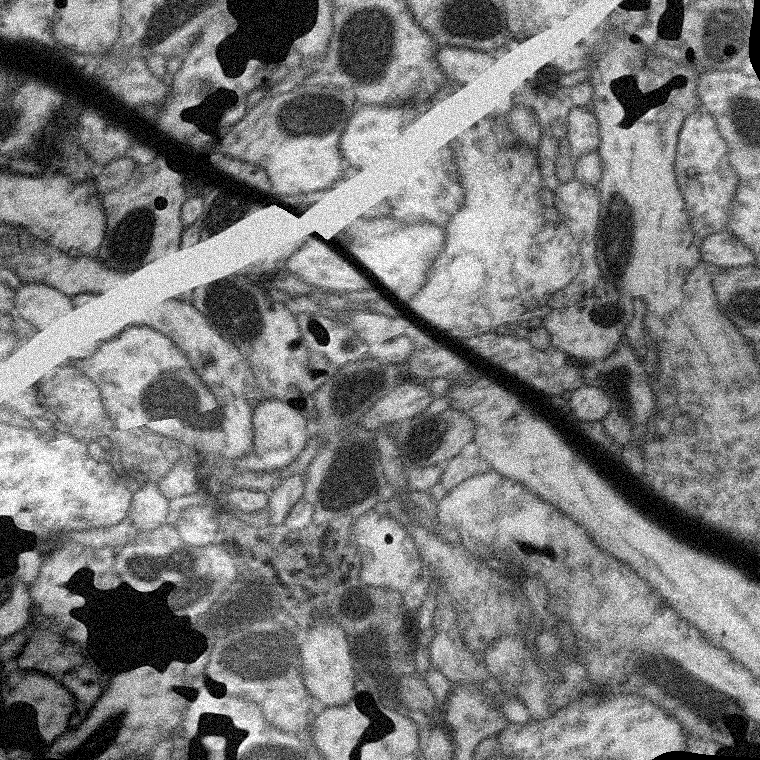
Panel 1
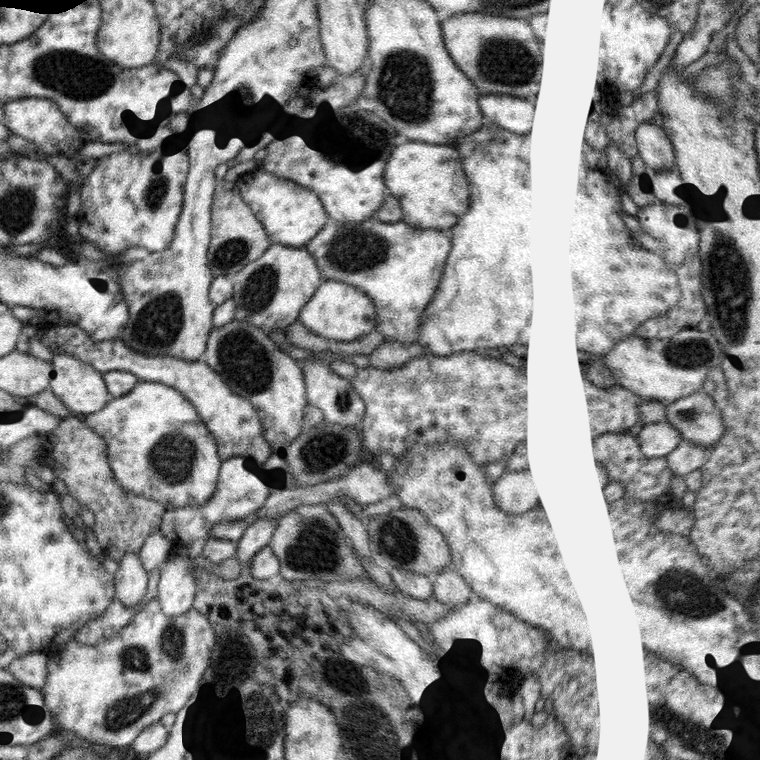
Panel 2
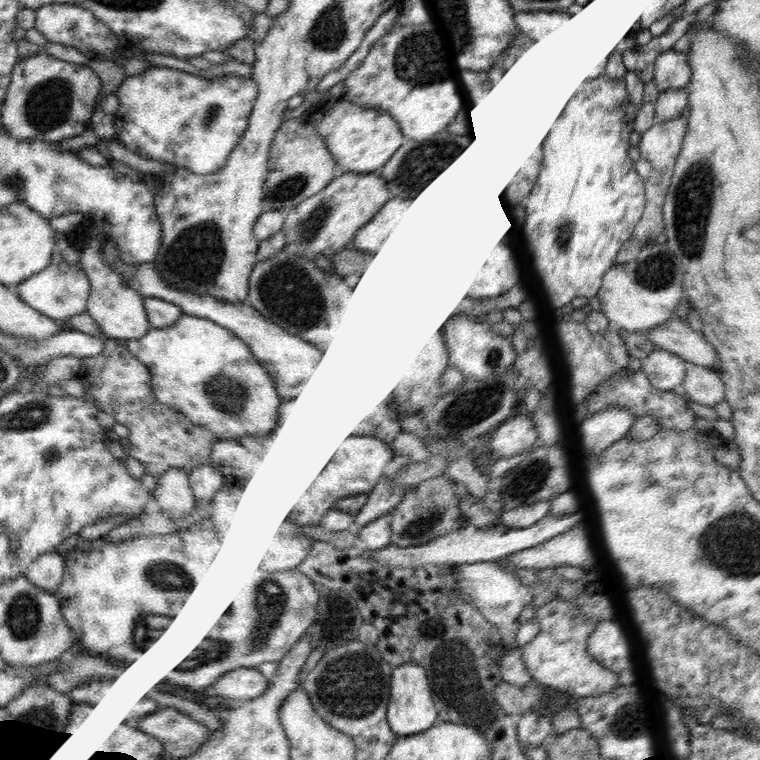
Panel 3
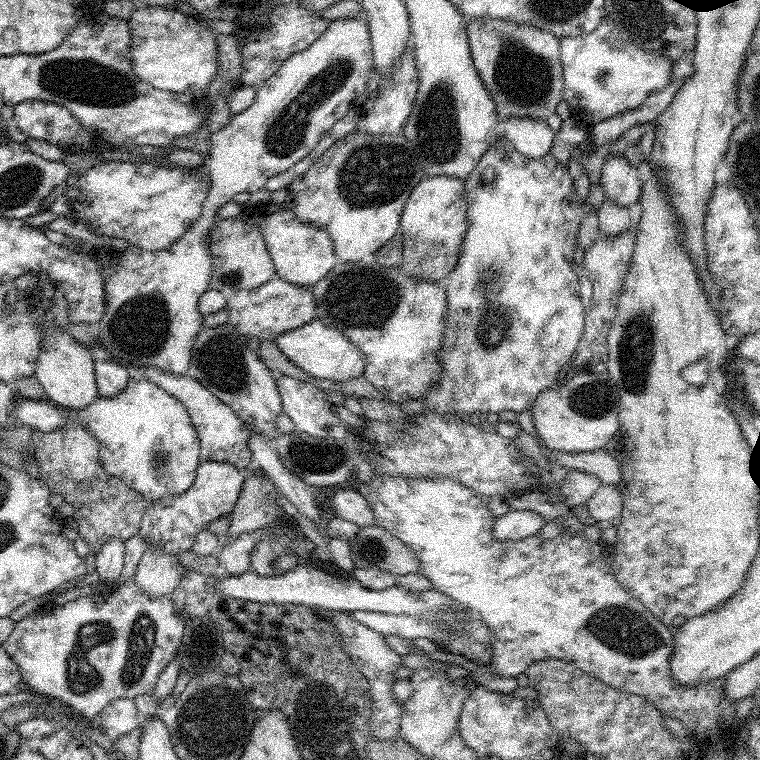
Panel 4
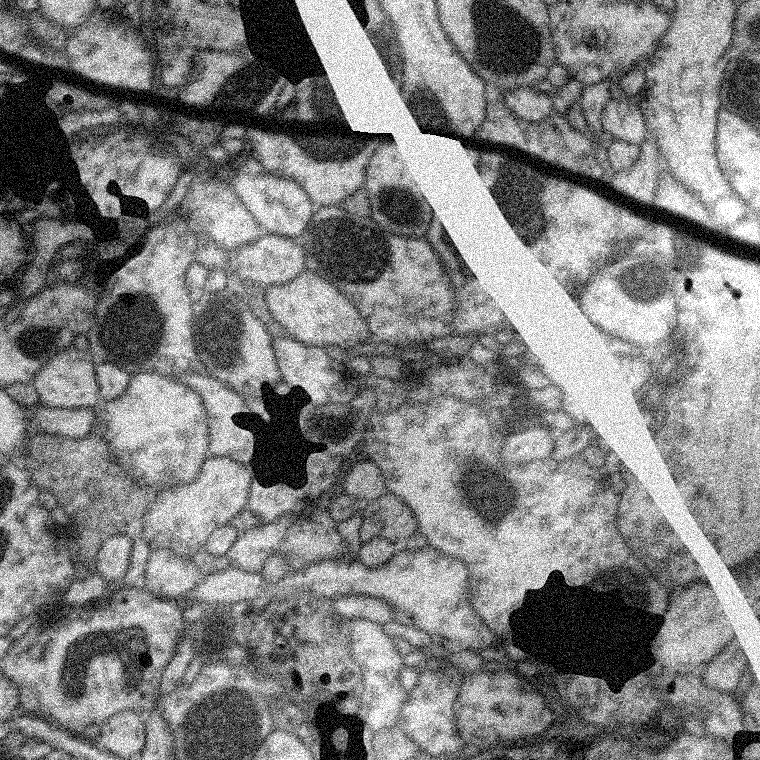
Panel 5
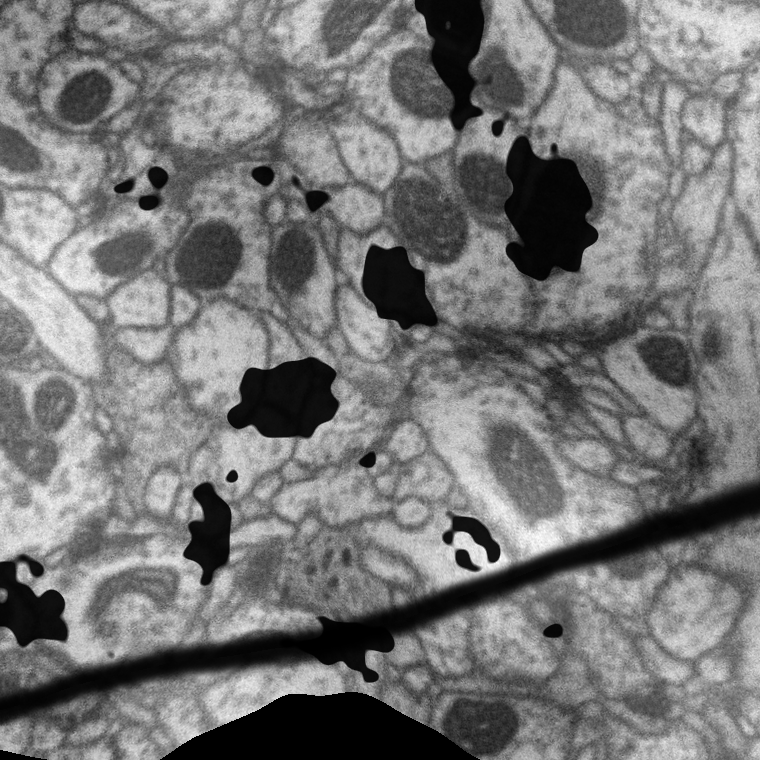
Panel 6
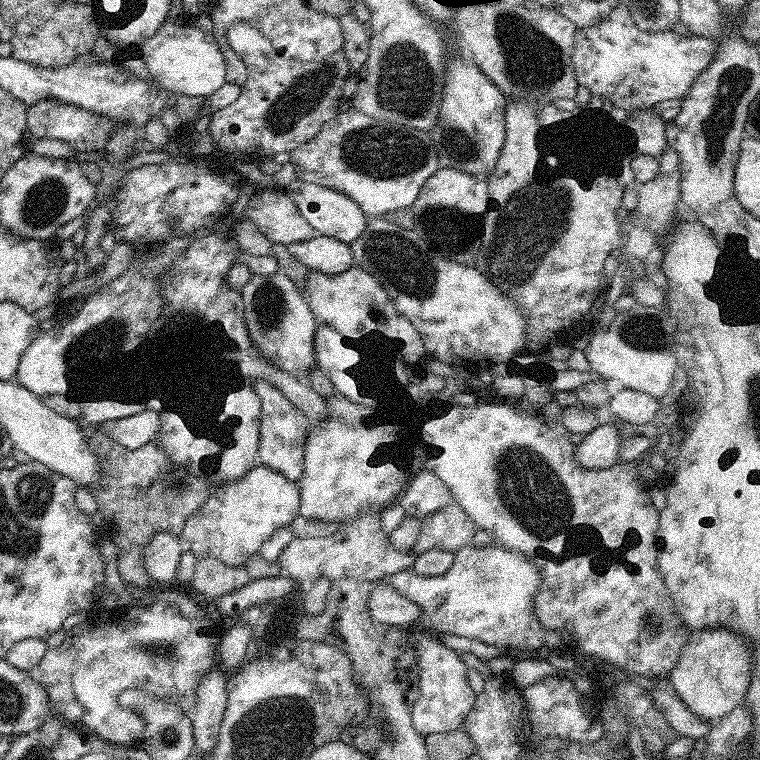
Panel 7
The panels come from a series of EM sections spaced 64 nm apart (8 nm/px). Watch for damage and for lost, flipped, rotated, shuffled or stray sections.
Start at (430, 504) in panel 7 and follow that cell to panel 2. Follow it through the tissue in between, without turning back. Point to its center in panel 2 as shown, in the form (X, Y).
(365, 485)

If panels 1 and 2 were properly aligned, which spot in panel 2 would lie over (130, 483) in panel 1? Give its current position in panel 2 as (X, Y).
(110, 564)

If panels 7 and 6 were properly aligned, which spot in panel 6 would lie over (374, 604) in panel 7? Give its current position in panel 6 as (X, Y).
(356, 552)

